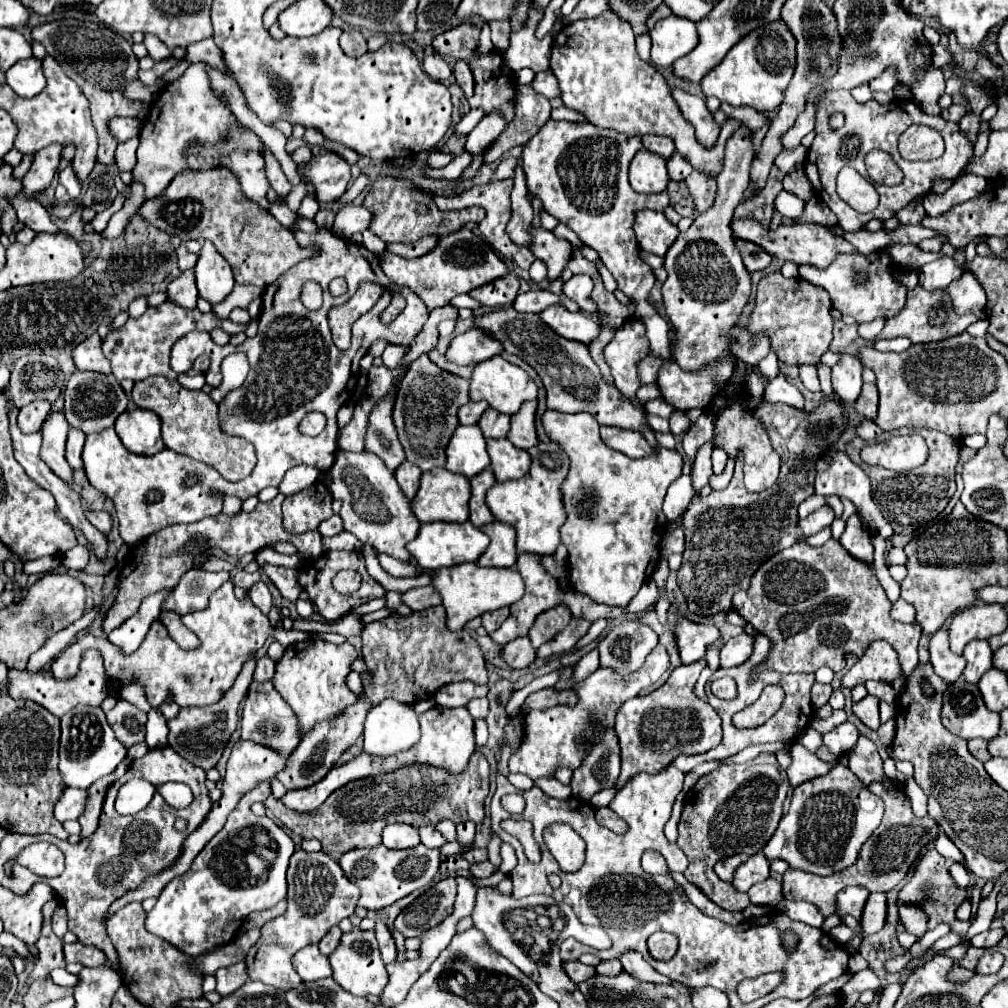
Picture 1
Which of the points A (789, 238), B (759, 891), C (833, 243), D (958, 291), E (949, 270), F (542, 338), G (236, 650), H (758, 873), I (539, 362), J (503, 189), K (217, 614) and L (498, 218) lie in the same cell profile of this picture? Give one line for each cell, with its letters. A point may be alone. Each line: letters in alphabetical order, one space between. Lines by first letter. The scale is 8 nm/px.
A C
B
D
E
F I
G K
H
J L

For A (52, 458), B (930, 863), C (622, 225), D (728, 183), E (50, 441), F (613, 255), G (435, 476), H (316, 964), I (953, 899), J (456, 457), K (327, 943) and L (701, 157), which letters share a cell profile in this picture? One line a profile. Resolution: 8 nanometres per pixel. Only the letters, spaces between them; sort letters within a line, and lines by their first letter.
A E
B I
C F
D
G
H
J
K
L

